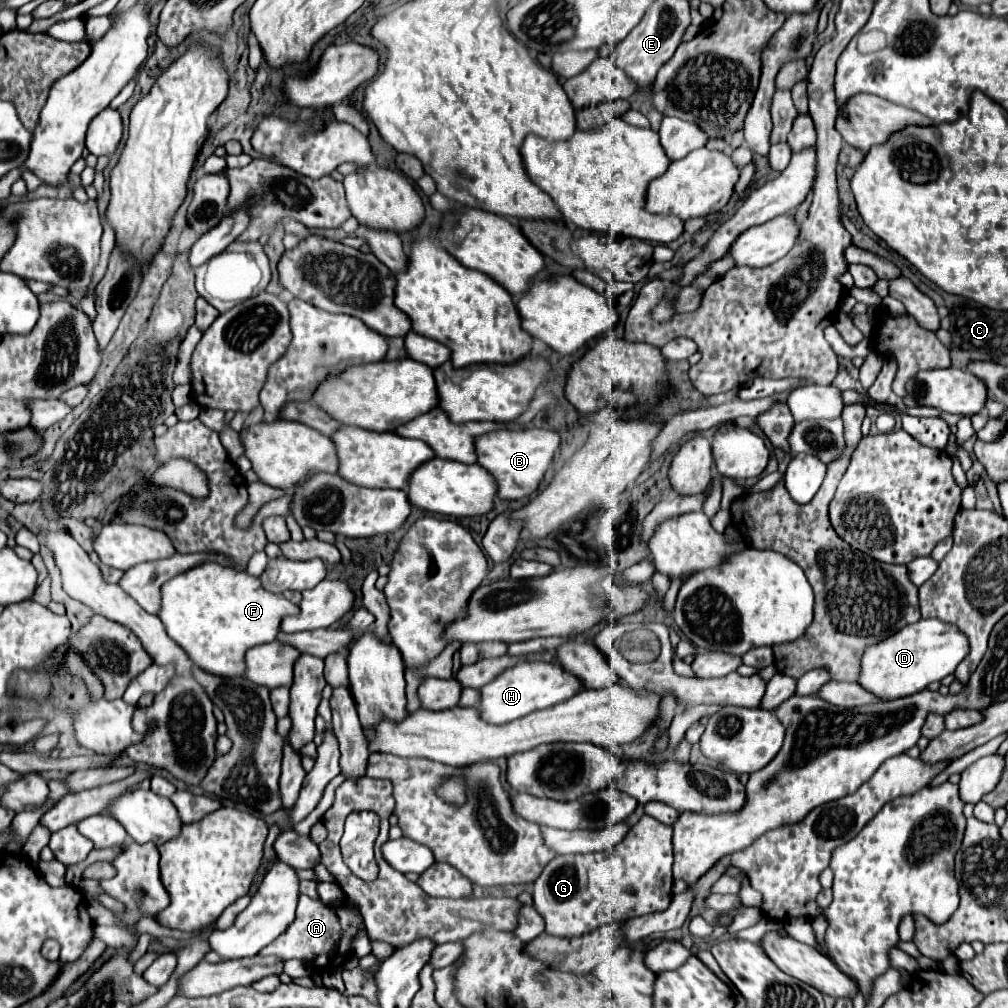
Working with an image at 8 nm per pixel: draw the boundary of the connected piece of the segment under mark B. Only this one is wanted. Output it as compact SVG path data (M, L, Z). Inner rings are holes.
M525 429L525 431L497 431L487 433L485 437L477 437L477 455L479 465L485 467L497 479L497 495L501 499L519 501L533 495L545 473L551 469L563 445L563 437L557 431L549 429Z

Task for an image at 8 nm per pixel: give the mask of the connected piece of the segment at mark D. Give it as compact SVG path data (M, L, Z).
M919 619L917 623L907 625L895 635L865 649L857 683L881 701L907 697L919 693L929 683L941 681L945 675L953 673L955 667L963 661L967 647L969 643L957 627L951 627L937 619Z

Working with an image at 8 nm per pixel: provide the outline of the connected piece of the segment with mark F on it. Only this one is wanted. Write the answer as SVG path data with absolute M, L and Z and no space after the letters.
M213 561L187 569L161 585L159 617L169 637L197 661L197 667L221 677L243 675L245 651L275 641L281 619L291 613L297 613L297 605L265 591L257 577L233 573Z

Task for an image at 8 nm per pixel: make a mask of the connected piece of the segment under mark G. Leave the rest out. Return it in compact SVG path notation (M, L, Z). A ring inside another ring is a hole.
M643 815L613 849L551 859L533 883L535 909L545 919L545 933L581 937L613 921L665 911L671 903L673 887L671 833L669 825Z

